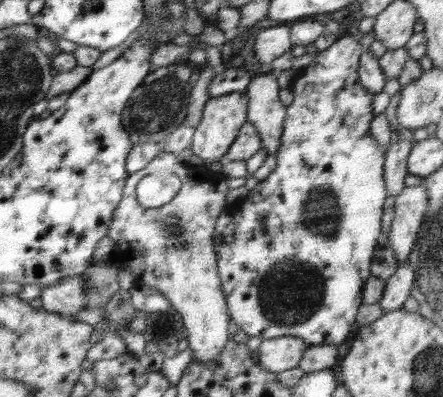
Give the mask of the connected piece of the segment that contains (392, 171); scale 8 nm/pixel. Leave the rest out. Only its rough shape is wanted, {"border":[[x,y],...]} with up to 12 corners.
{"border":[[391,142],[384,156],[385,188],[398,196],[405,188],[412,145]]}

